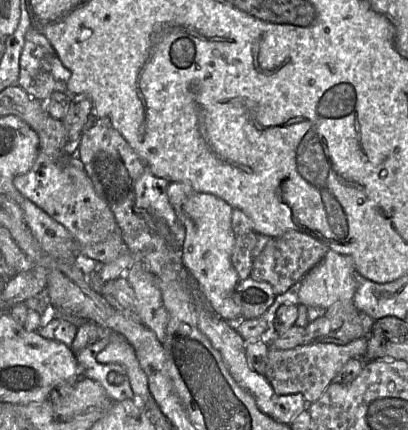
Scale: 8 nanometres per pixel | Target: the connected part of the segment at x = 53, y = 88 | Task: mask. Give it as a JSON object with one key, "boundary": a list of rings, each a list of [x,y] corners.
{"boundary":[[[31,26],[20,57],[18,86],[31,97],[45,100],[53,92],[67,92],[70,76],[47,38]]]}

